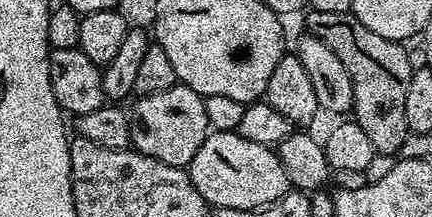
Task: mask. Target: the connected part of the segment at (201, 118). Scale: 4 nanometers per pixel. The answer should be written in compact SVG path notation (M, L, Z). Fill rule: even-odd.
M182 84L165 88L165 92L136 97L135 107L129 110L131 146L145 156L153 156L153 160L190 167L197 148L201 148L209 133L203 99L204 95Z

